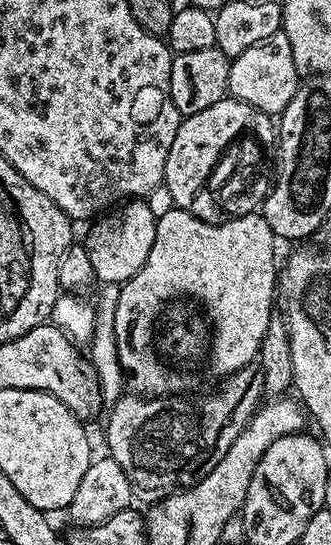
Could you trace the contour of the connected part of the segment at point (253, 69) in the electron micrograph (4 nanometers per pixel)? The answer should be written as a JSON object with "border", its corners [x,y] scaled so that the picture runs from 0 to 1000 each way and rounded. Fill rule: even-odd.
{"border":[[[855,57],[822,61],[822,68],[785,75],[785,83],[761,83],[761,90],[737,90],[725,105],[695,110],[692,172],[819,215],[849,213],[870,185],[894,178],[903,150],[894,112],[882,112],[882,81]]]}

